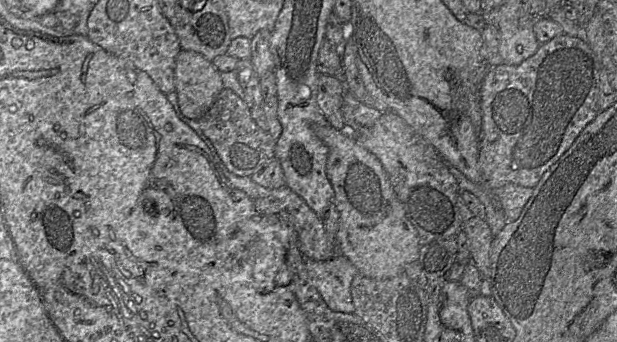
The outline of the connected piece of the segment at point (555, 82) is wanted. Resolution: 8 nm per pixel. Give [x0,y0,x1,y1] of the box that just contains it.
[479,33,601,191]

